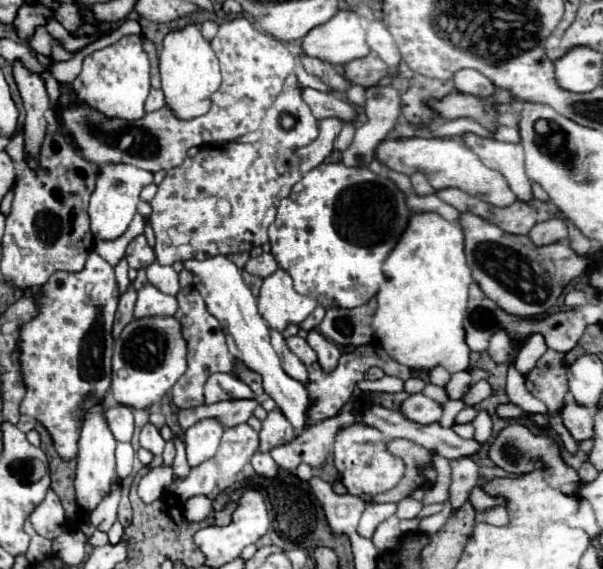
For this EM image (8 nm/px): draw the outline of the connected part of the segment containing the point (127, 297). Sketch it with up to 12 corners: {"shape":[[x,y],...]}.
{"shape":[[136,290],[120,296],[114,318],[114,340],[134,318]]}

